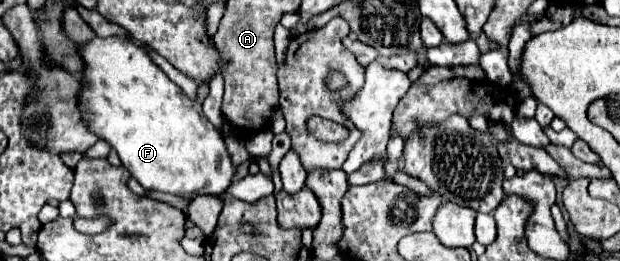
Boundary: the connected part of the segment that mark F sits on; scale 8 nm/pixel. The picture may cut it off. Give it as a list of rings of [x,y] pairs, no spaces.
[[[121,36],[95,38],[81,46],[81,56],[85,60],[85,72],[81,78],[87,80],[87,86],[81,92],[83,118],[99,138],[107,140],[117,150],[123,166],[145,190],[177,194],[189,200],[195,198],[203,188],[207,188],[207,194],[211,196],[225,194],[235,178],[237,166],[231,162],[221,132],[209,124],[201,104],[183,94],[183,90],[151,62],[145,48]]]

